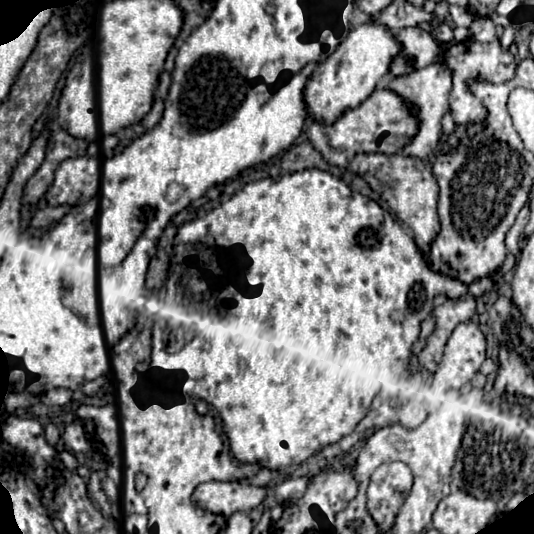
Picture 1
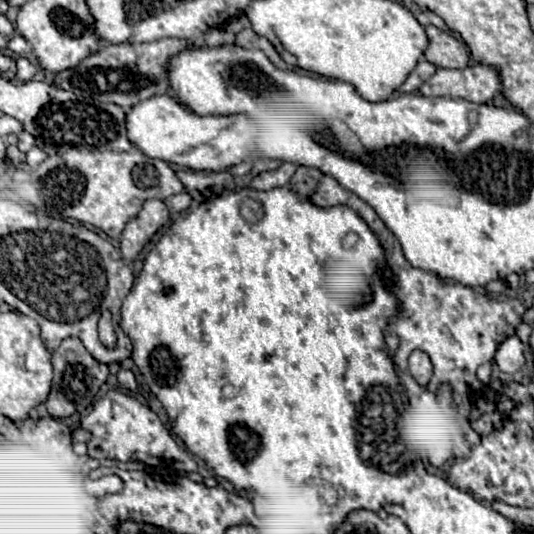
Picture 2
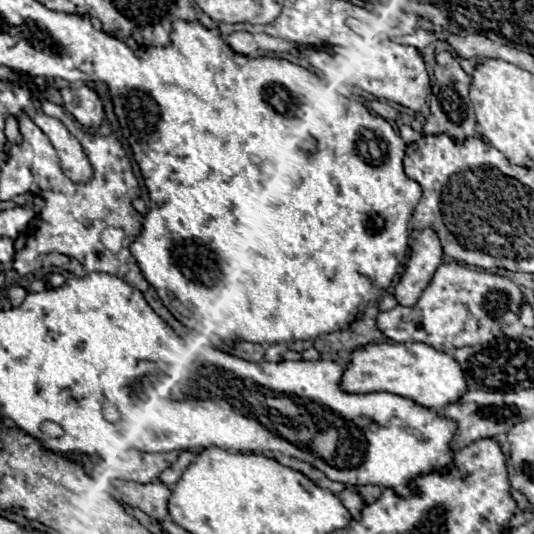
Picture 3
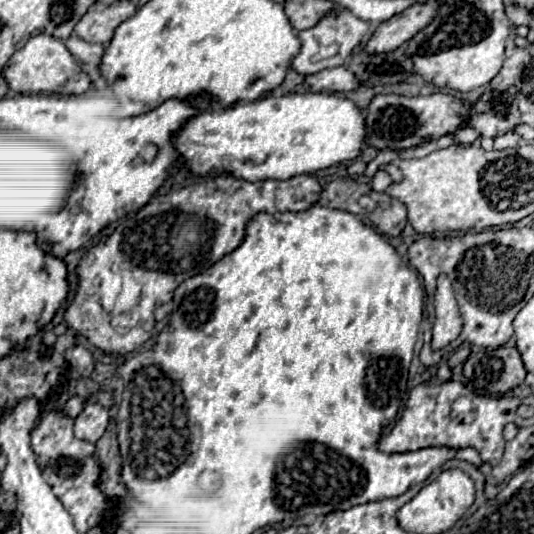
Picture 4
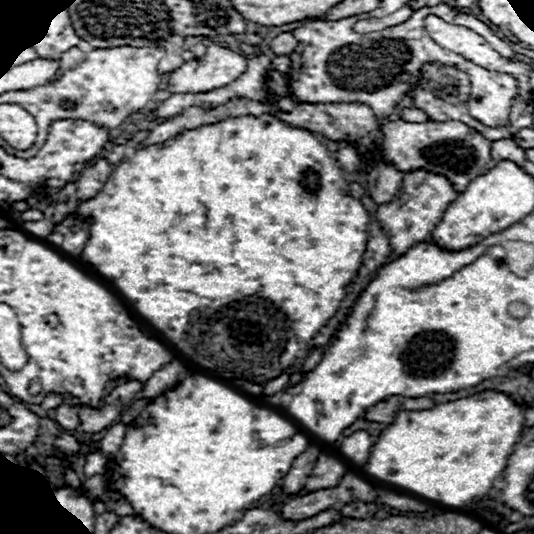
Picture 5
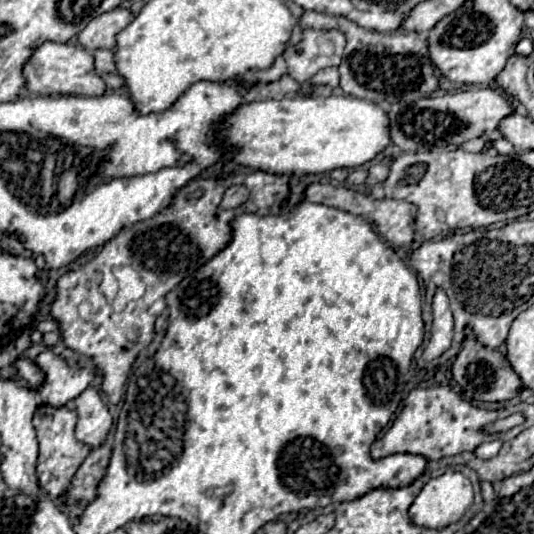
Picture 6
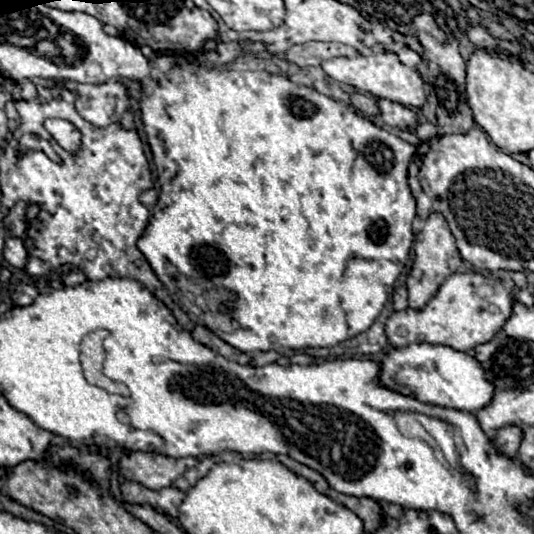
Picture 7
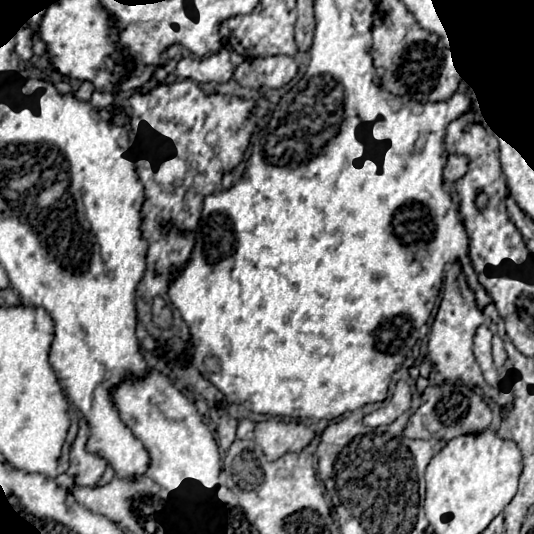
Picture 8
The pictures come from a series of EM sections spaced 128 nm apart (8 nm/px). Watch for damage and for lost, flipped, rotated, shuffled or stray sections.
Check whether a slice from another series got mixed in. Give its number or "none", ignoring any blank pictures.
none

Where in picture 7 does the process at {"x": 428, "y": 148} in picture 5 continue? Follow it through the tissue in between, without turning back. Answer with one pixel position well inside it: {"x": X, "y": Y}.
{"x": 533, "y": 322}

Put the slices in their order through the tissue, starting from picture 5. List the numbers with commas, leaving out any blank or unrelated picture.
5, 1, 7, 3, 2, 8, 6, 4

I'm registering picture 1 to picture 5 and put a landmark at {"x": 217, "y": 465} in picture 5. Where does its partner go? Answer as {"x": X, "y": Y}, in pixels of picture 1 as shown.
{"x": 57, "y": 286}

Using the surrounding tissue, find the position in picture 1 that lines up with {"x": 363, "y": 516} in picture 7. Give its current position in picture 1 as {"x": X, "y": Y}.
{"x": 184, "y": 19}

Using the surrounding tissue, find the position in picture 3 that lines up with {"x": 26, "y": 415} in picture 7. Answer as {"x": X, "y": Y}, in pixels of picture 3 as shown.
{"x": 14, "y": 414}

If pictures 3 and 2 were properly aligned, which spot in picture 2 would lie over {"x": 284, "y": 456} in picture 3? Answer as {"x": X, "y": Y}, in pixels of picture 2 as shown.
{"x": 299, "y": 73}

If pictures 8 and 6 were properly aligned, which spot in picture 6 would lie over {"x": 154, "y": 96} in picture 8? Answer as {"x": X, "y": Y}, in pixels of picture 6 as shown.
{"x": 48, "y": 318}

